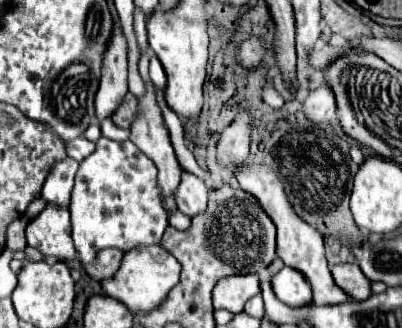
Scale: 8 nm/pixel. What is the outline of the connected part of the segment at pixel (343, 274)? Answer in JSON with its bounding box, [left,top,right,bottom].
[332,264,370,300]

